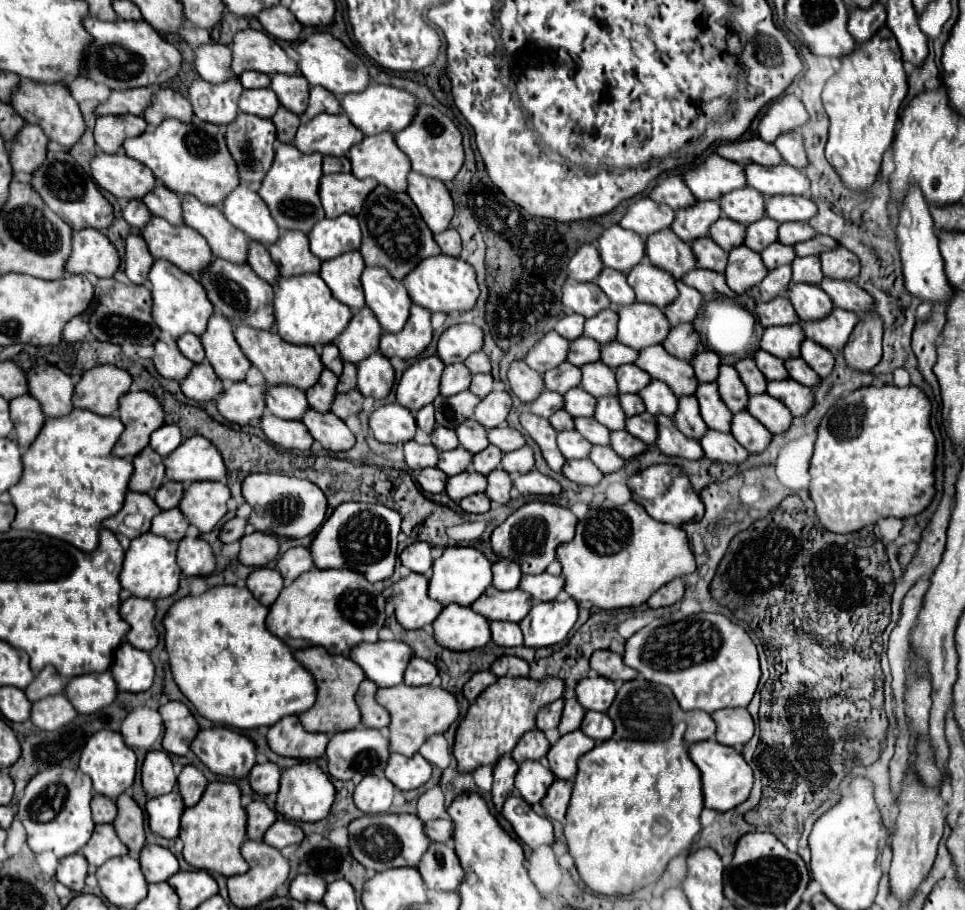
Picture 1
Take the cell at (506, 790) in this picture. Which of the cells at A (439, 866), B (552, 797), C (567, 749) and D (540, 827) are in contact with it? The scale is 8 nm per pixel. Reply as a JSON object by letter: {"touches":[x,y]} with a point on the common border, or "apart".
{"A":"apart","B":"apart","C":"apart","D":{"touches":[506,800]}}

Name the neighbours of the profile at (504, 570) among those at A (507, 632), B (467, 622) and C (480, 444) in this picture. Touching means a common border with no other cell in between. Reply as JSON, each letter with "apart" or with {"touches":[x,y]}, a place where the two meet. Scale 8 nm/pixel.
{"A":"apart","B":"apart","C":"apart"}

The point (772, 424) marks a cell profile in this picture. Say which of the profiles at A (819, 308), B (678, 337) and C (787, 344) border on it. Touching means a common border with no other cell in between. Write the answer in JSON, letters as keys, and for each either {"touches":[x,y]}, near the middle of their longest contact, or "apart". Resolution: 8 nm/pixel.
{"A":"apart","B":"apart","C":"apart"}

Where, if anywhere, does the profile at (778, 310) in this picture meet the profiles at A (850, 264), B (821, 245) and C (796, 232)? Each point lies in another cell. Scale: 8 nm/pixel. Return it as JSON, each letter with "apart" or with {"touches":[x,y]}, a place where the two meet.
{"A":"apart","B":"apart","C":"apart"}

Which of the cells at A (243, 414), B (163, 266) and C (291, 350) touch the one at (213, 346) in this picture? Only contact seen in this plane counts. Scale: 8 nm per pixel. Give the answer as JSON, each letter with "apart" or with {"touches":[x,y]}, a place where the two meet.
{"A":{"touches":[235,381]},"B":{"touches":[207,324]},"C":{"touches":[240,347]}}

